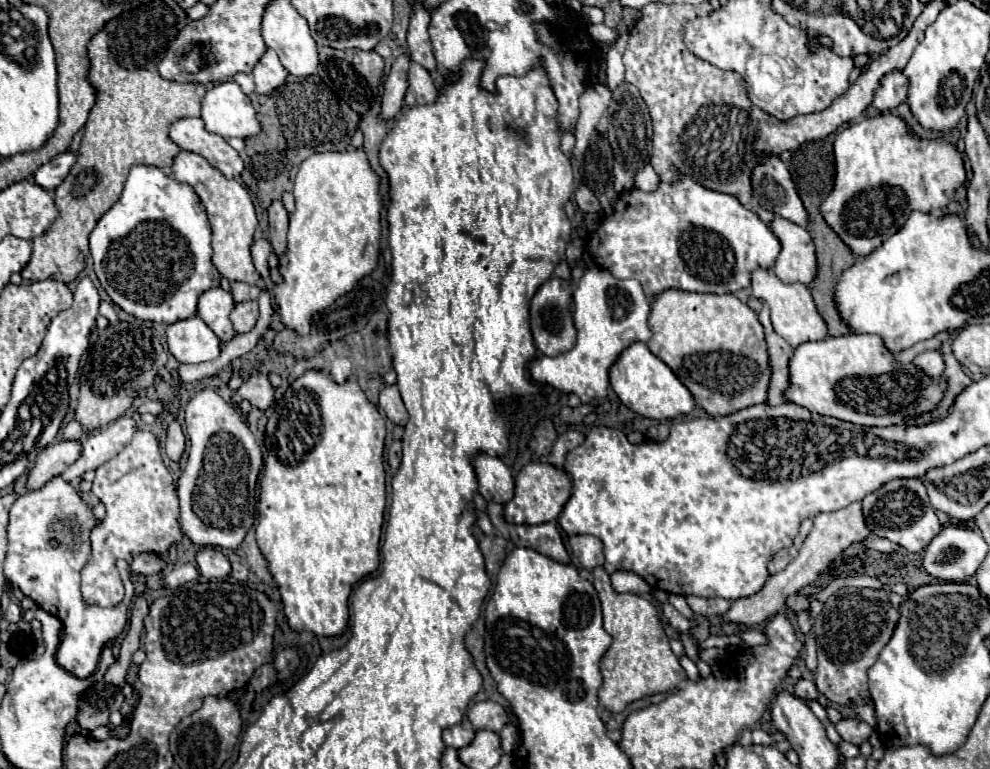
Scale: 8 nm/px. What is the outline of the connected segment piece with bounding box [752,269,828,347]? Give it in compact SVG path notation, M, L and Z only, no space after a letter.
M756 269L752 273L752 295L756 299L762 299L770 307L770 319L772 319L774 331L782 335L790 343L790 347L798 347L806 341L818 341L828 337L824 321L820 319L816 305L812 301L812 295L802 283L784 283L772 271Z

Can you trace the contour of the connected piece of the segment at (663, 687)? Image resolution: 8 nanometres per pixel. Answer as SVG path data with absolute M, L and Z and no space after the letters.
M596 567L592 573L594 587L602 601L604 629L612 637L612 645L600 662L600 671L604 677L604 683L598 691L600 705L610 713L620 713L636 699L676 689L686 679L686 673L668 645L668 637L656 613L656 605L634 593L616 593L612 589L610 575L602 567Z

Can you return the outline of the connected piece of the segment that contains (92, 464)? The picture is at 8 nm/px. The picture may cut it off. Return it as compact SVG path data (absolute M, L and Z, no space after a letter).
M122 415L110 425L106 425L106 429L102 429L98 435L92 433L82 445L80 459L72 467L68 467L68 471L62 473L62 479L74 481L84 471L92 471L100 467L110 457L114 457L120 451L120 447L132 439L136 431L138 431L138 423L130 415Z

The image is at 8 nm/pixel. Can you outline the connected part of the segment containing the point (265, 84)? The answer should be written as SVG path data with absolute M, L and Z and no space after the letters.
M266 49L266 53L260 57L260 61L254 67L256 91L262 95L268 95L276 87L280 87L286 81L286 77L288 77L288 71L282 67L276 51Z

